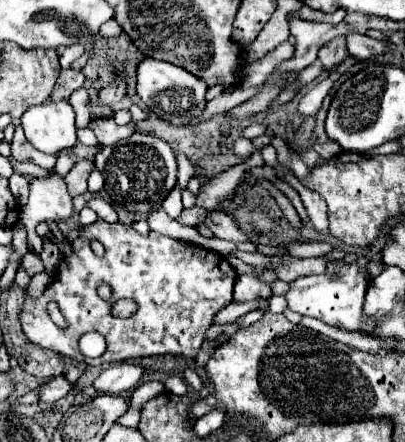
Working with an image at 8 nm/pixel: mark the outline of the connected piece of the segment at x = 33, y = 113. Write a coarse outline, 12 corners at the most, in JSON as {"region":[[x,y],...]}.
{"region":[[66,101],[30,107],[20,121],[38,151],[58,155],[76,145]]}

